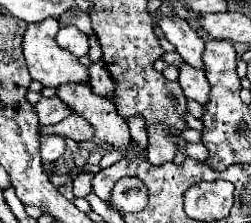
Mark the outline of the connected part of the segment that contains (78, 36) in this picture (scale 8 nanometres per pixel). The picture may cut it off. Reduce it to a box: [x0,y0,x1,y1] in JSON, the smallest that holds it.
[56,25,88,57]

